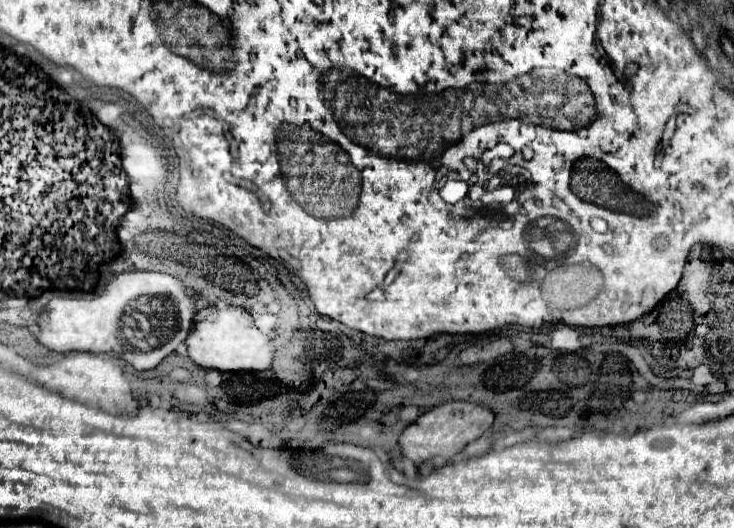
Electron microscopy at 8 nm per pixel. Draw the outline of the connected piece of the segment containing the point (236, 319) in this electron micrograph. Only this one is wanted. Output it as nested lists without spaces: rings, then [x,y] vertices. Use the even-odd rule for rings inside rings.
[[[215,305],[201,309],[195,315],[193,329],[187,337],[189,357],[207,369],[217,371],[267,371],[275,359],[275,347],[269,335],[255,327],[255,321],[243,307],[237,305]]]

